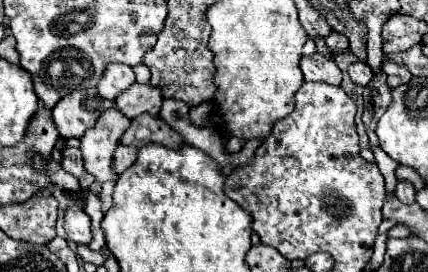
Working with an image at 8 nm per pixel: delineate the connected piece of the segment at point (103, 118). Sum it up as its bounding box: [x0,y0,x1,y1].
[81,108,131,184]

